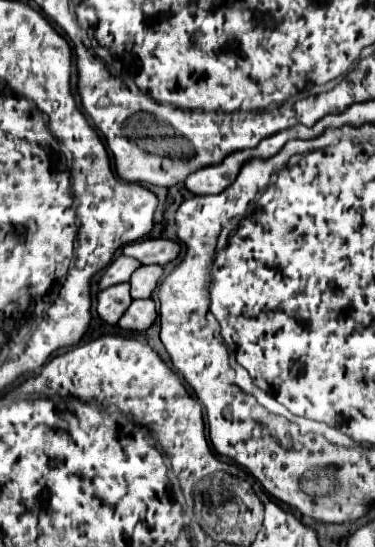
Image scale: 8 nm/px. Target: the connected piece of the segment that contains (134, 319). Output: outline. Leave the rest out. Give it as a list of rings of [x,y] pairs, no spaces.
[[[151,298],[149,300],[133,300],[129,310],[119,320],[119,326],[123,330],[145,332],[155,322],[155,318],[157,318],[157,310],[155,310],[155,302]]]

